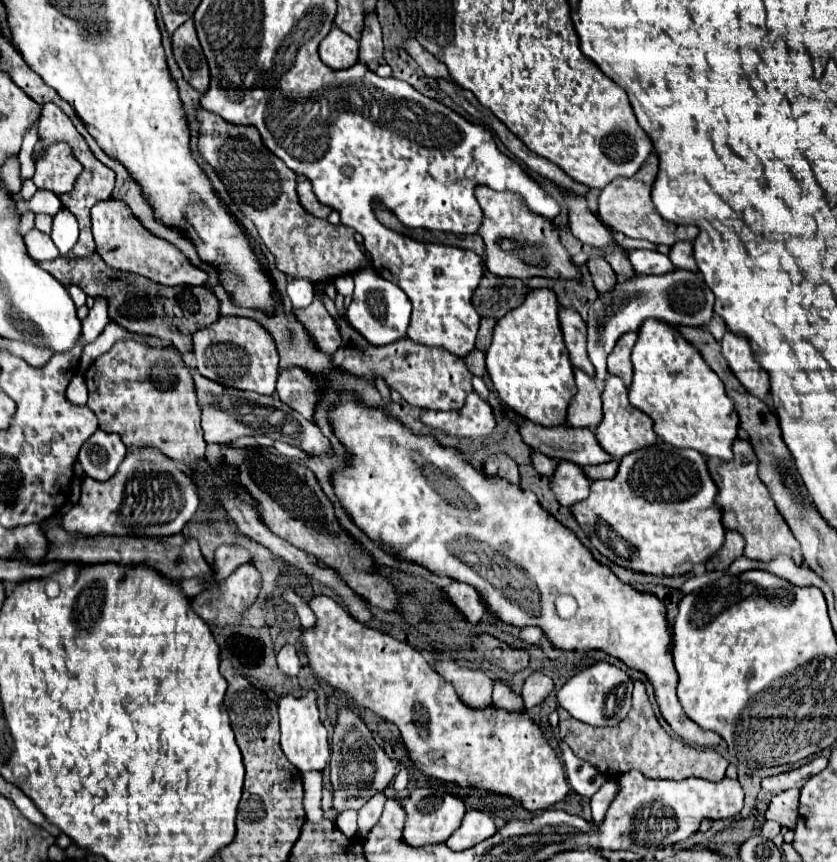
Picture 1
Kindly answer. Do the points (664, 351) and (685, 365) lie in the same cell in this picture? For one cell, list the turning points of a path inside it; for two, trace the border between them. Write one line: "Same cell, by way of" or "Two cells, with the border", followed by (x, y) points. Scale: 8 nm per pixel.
Same cell, by way of (673, 365)

